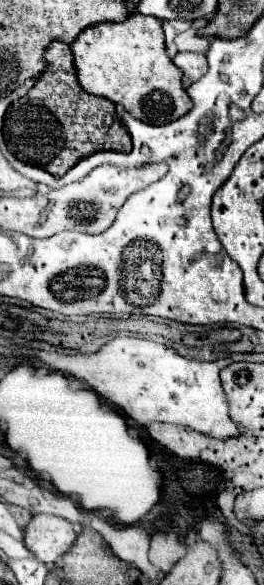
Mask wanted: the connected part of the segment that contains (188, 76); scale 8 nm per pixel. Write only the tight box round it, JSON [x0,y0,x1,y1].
[173,53,207,89]

